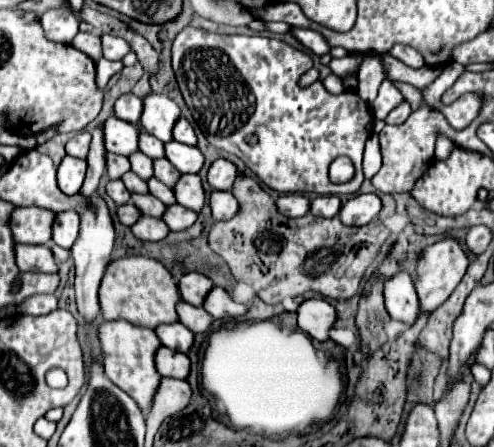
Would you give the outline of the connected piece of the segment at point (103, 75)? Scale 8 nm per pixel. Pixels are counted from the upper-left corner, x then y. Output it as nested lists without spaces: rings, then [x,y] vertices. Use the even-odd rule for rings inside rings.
[[[99,59],[95,65],[97,65],[97,89],[105,89],[107,81],[125,67],[121,61],[107,61],[107,59]]]

